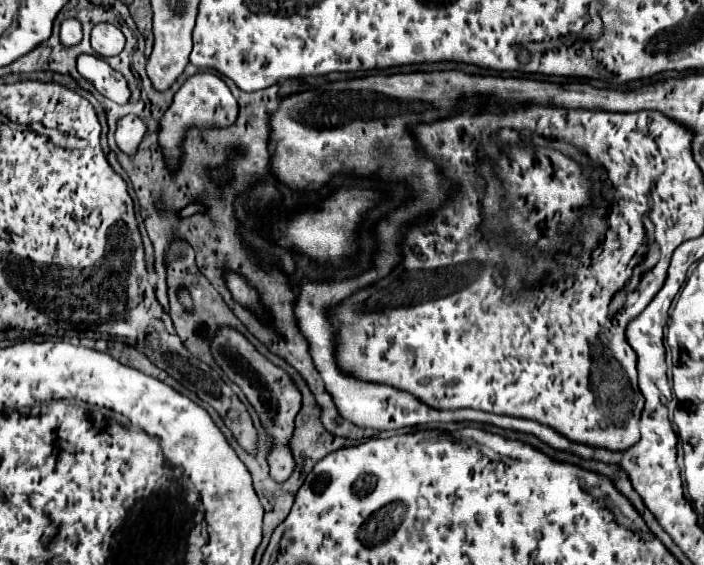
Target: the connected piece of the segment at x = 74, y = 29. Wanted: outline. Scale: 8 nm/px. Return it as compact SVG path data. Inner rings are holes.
M65 19L61 23L61 45L63 47L73 47L81 41L81 23L77 23L77 19Z

